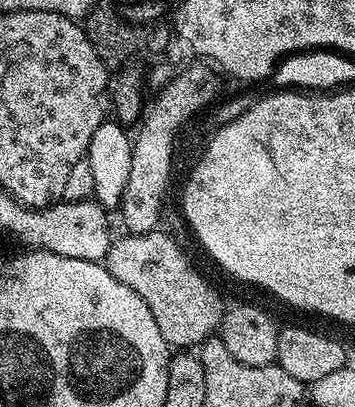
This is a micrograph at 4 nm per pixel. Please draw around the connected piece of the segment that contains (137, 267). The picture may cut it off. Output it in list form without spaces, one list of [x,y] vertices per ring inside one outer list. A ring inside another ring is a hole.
[[[129,232],[124,237],[117,236],[102,264],[110,271],[110,275],[114,275],[114,279],[118,279],[118,283],[126,283],[126,287],[135,291],[142,303],[150,307],[154,323],[158,323],[158,331],[162,331],[162,339],[166,339],[169,346],[196,347],[219,330],[226,302],[188,262],[179,243],[160,232]]]

